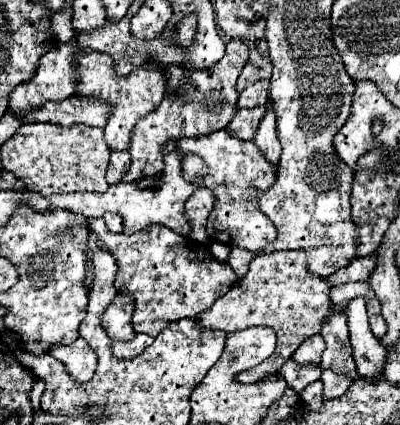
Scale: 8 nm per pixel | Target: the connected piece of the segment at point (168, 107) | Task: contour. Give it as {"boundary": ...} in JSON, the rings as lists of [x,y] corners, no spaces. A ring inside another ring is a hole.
{"boundary":[[[230,39],[226,45],[226,55],[212,67],[194,69],[186,65],[186,83],[182,85],[182,89],[166,95],[154,111],[144,115],[144,119],[138,119],[130,135],[132,165],[130,171],[126,171],[126,175],[122,177],[122,181],[138,183],[144,177],[160,175],[164,171],[164,147],[168,141],[178,141],[182,137],[204,137],[218,129],[224,129],[236,113],[236,101],[240,95],[236,89],[236,79],[246,65],[246,59],[246,43],[242,43],[242,39]]]}

